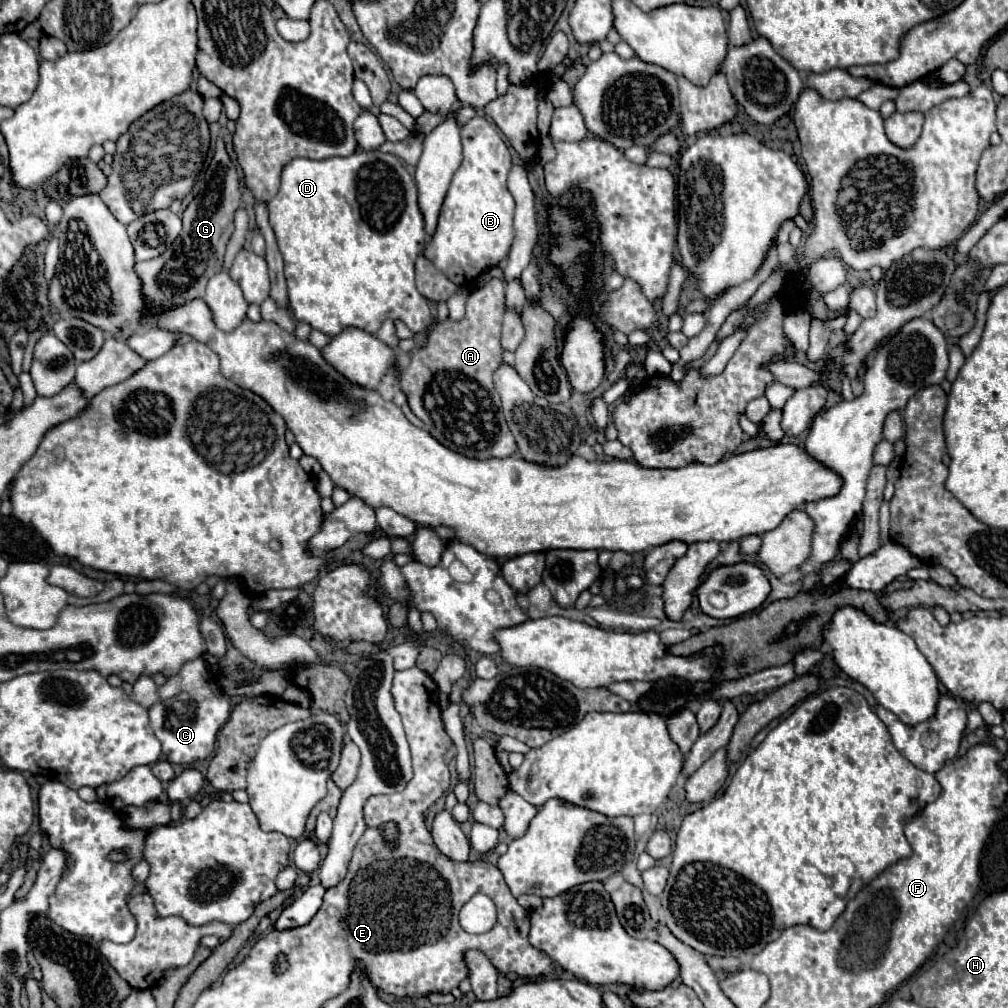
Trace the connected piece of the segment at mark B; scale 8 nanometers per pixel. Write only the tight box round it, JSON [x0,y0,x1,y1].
[424,116,514,286]

